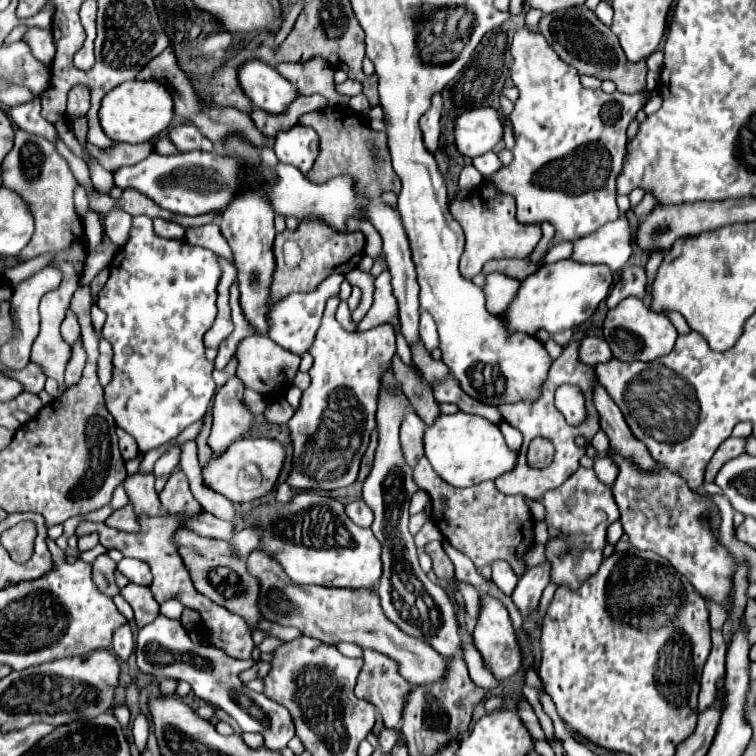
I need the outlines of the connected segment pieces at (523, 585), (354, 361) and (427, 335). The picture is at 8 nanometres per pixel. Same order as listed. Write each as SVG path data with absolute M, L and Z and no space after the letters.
M548 562L526 570L526 574L518 580L518 586L512 592L512 602L520 610L522 618L530 616L536 610L542 590L548 586L548 582L550 582L550 564Z
M338 298L328 300L322 324L310 346L314 358L310 368L312 384L304 390L300 406L288 422L294 440L294 464L288 484L294 490L332 492L356 480L360 458L376 428L374 414L380 376L396 352L392 324L380 324L368 332L346 332L334 318L336 310Z
M420 312L420 338L424 342L424 346L432 352L438 346L438 332L436 332L436 324L432 320L432 316L428 312Z

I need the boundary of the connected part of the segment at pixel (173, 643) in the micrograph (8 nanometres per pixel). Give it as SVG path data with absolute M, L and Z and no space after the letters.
M158 616L152 624L144 626L136 638L136 656L138 656L138 668L144 674L156 678L184 680L192 686L192 692L198 698L228 712L238 722L242 732L260 732L264 736L264 746L268 750L282 750L294 738L296 732L290 712L286 712L286 708L266 698L264 694L250 690L240 680L240 672L250 668L254 662L236 660L214 646L192 642L178 620Z

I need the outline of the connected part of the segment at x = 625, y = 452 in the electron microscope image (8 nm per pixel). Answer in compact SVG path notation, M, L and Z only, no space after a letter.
M594 378L594 406L600 414L600 428L610 438L610 446L616 452L620 452L622 456L632 458L638 468L654 470L656 464L652 460L650 452L646 450L646 446L640 440L634 438L620 408L614 404L614 400L610 400L610 394L606 392L606 388L602 388L598 384L598 378Z

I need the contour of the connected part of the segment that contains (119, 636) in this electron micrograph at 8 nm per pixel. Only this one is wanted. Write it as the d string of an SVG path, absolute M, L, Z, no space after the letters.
M122 624L114 630L114 636L112 636L112 648L114 648L114 654L120 658L120 660L128 660L128 656L132 654L132 648L134 648L134 638L132 638L132 630L128 624Z

